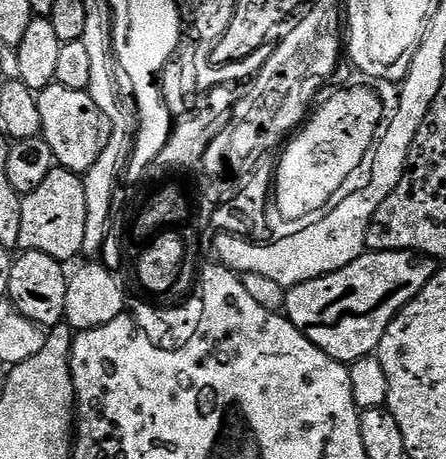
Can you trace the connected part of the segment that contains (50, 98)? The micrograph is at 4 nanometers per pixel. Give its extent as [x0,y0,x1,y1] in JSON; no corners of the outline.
[38,82,109,176]

